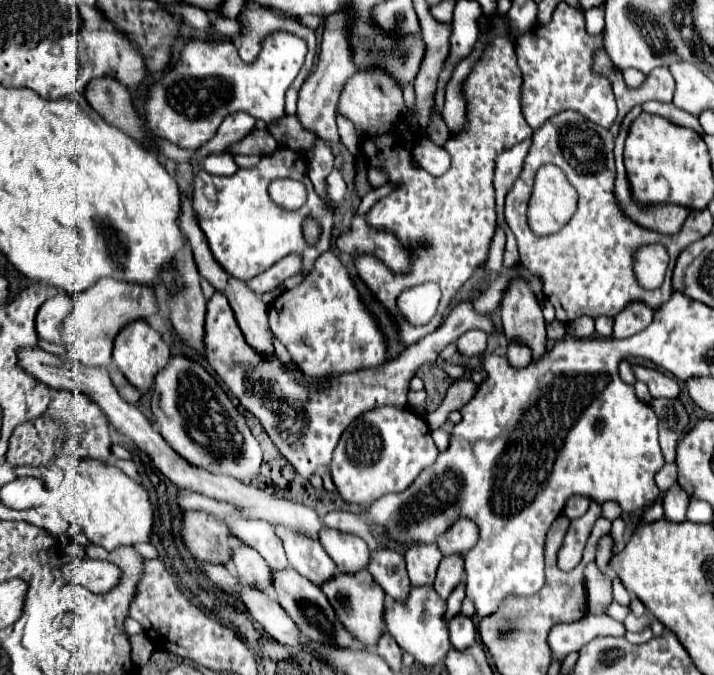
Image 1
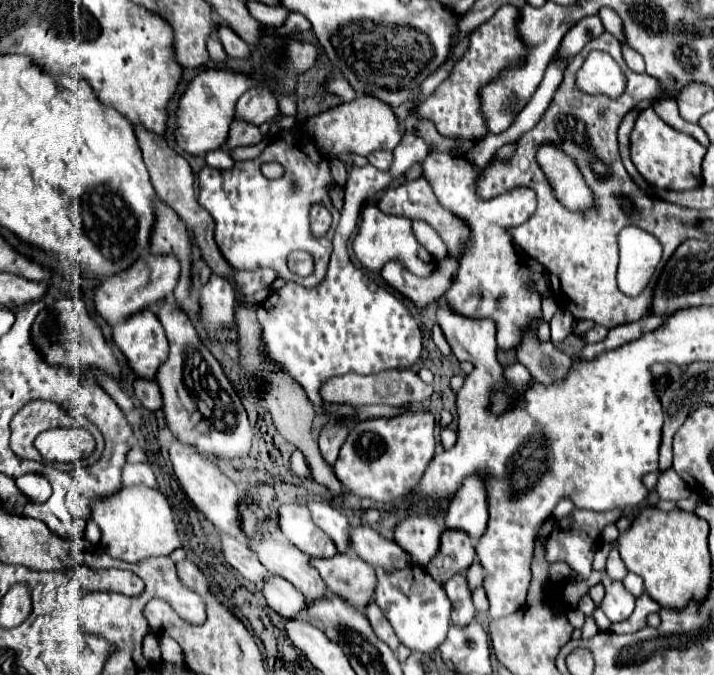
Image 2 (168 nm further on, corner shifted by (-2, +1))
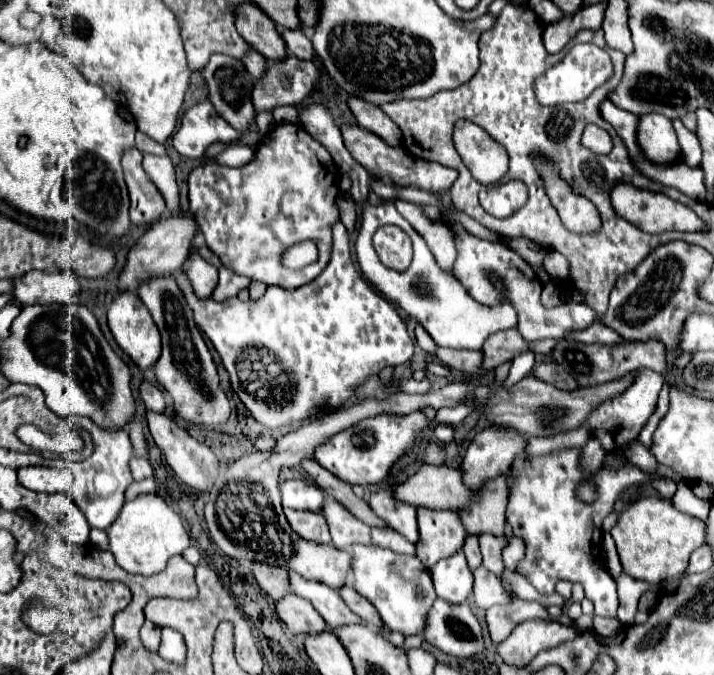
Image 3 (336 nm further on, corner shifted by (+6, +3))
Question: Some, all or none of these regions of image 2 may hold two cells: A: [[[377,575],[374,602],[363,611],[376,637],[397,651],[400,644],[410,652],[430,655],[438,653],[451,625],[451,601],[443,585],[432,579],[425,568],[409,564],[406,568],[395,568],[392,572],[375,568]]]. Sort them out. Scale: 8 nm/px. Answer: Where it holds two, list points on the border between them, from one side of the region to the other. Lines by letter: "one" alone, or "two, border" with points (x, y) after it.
A: two, border (374, 601), (387, 622), (401, 643)

